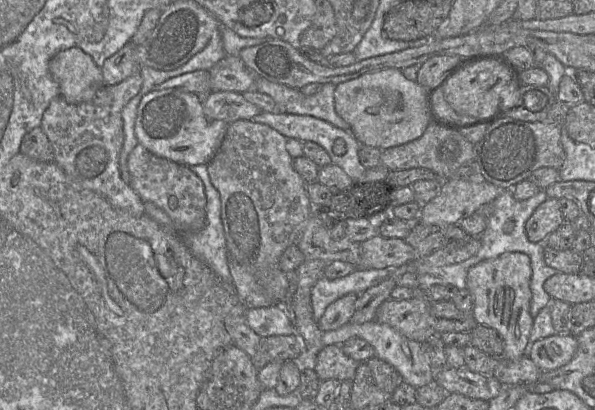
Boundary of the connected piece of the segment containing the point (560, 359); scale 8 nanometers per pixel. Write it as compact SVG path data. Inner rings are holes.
M554 334L534 342L528 356L541 371L549 371L568 364L577 348L572 334Z

